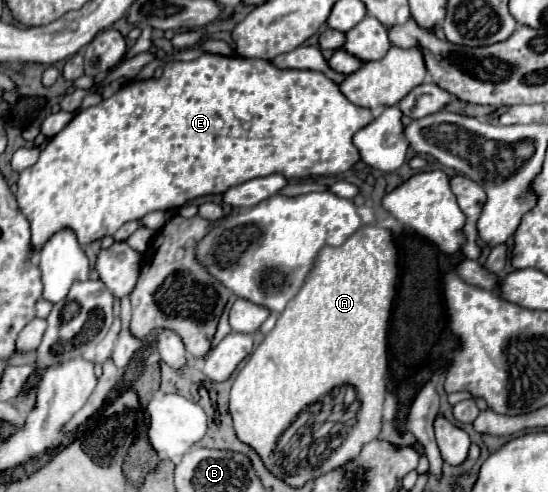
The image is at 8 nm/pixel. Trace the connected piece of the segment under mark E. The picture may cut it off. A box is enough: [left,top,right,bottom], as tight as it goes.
[16,54,374,250]

